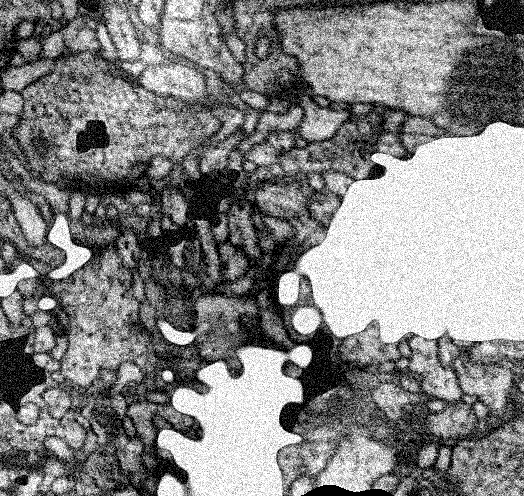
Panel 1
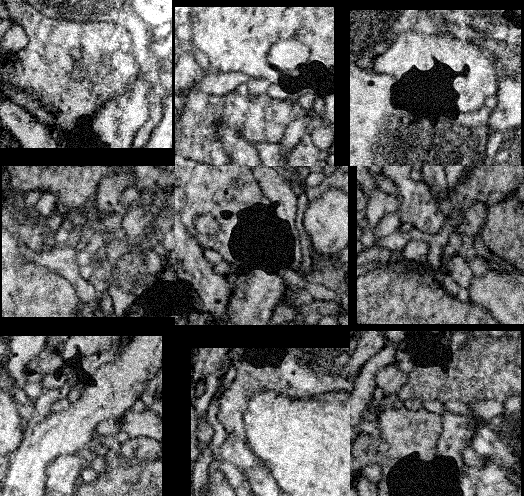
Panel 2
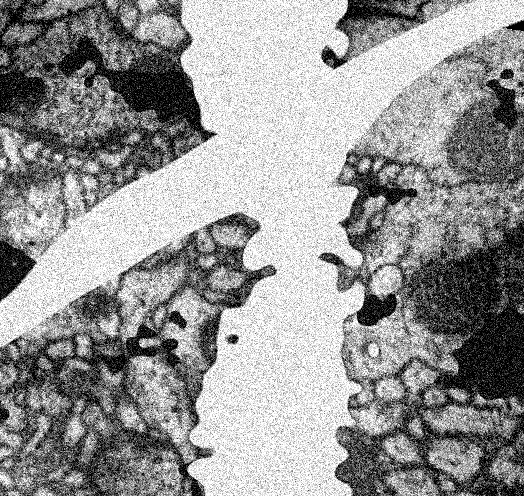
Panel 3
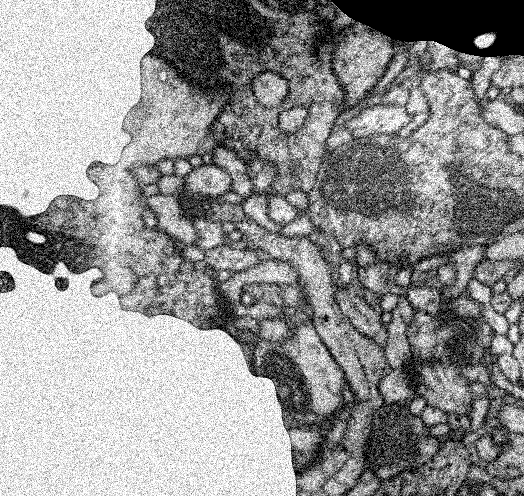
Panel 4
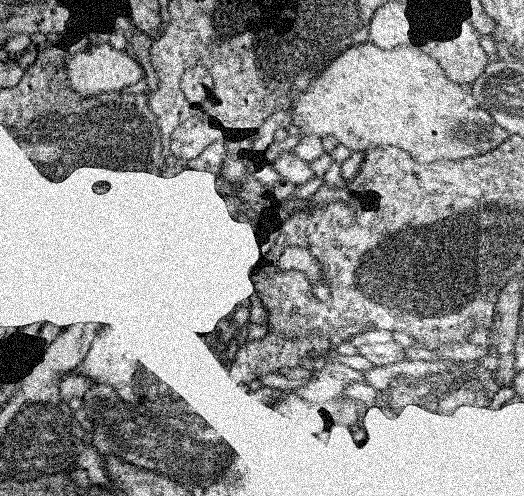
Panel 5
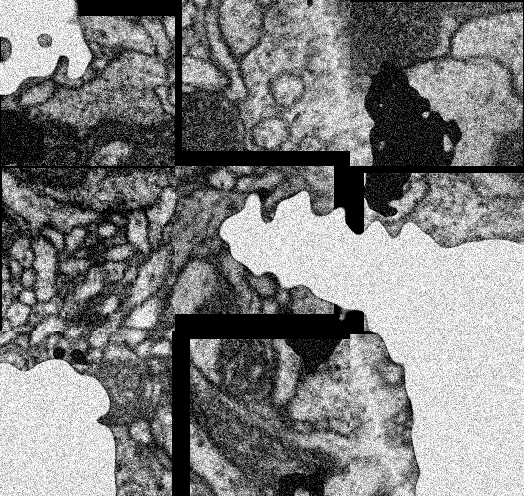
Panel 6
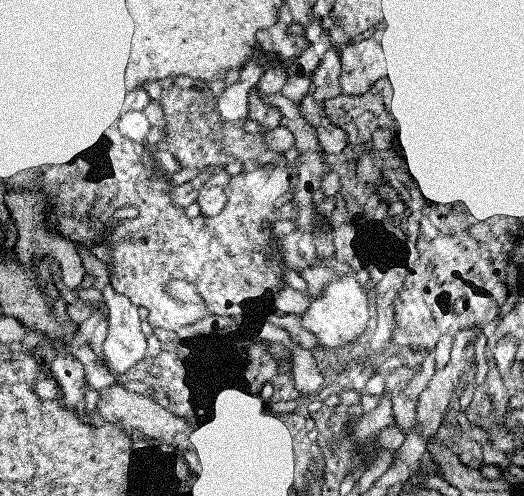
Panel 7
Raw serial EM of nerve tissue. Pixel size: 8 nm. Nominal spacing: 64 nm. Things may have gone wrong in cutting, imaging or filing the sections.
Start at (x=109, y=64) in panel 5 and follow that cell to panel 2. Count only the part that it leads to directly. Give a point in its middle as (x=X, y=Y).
(x=509, y=298)

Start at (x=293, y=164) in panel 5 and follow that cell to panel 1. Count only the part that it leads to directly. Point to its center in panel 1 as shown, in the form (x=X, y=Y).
(x=321, y=124)

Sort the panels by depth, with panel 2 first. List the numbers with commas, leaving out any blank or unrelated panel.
2, 7, 1, 3, 4, 6, 5

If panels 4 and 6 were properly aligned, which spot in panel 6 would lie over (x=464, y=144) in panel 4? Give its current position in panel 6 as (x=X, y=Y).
(x=105, y=108)

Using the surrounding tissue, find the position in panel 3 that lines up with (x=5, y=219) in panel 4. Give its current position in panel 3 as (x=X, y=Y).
(x=501, y=242)

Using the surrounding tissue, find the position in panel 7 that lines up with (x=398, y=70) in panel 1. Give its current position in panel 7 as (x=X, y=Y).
(x=155, y=41)

